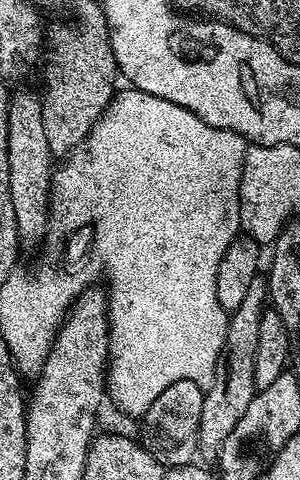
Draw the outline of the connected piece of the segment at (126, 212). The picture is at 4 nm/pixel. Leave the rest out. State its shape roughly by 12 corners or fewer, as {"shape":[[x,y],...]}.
{"shape":[[125,86],[51,185],[109,278],[107,396],[210,388],[250,145]]}

